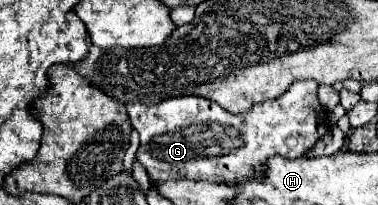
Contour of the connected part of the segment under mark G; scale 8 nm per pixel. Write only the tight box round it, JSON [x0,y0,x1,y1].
[126,80,330,184]

